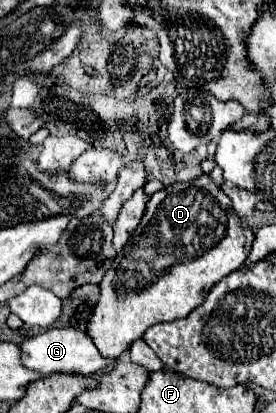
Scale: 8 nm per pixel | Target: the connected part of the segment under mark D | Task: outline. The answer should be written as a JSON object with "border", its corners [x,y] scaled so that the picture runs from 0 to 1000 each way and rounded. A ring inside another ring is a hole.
{"border":[[[732,421],[696,441],[601,450],[594,460],[551,470],[551,479],[536,484],[529,518],[507,533],[493,562],[435,605],[420,634],[362,683],[362,722],[341,741],[333,775],[312,804],[333,814],[333,823],[377,862],[428,867],[486,823],[514,818],[522,799],[536,799],[551,785],[667,770],[710,741],[725,741],[754,702],[783,683],[797,683],[812,668],[877,644],[913,586],[920,557],[870,542],[870,528],[855,523],[833,479],[768,441],[754,421]],[[551,562],[572,581],[558,605]]]}

